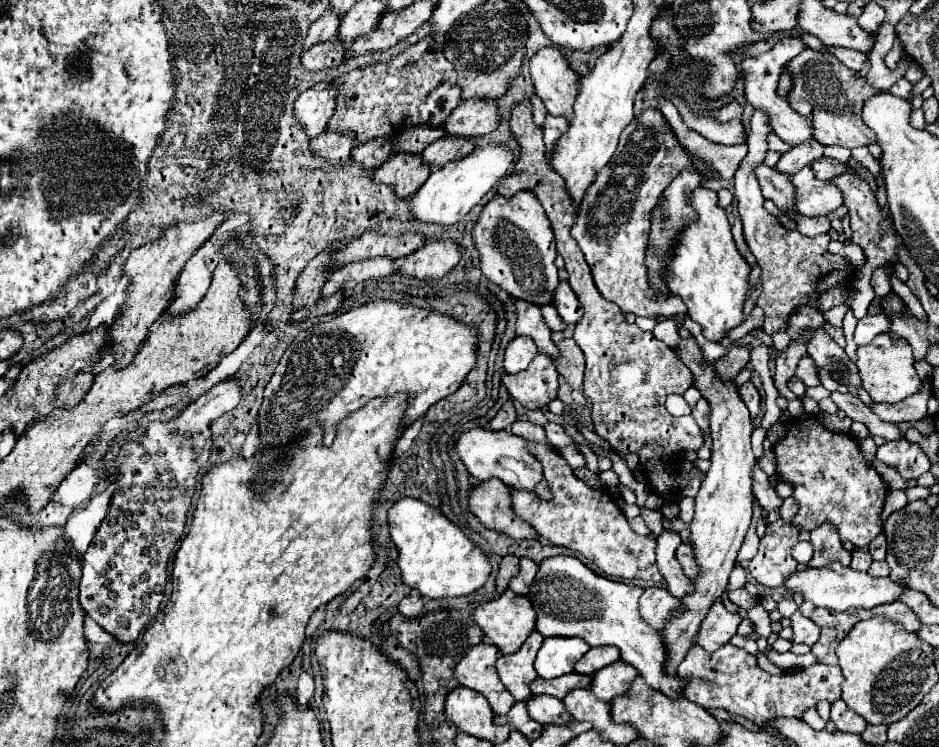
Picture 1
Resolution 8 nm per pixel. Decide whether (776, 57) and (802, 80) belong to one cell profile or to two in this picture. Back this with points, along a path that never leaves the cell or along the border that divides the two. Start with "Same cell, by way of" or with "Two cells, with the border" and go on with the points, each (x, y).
Two cells, with the border (785, 72), (784, 67), (789, 63), (789, 60), (795, 58), (795, 56), (797, 56), (799, 52), (802, 52), (803, 48), (806, 47)

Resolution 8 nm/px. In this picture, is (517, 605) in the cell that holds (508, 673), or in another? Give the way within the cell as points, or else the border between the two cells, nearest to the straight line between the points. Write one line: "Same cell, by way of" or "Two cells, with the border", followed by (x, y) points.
Two cells, with the border (500, 655), (512, 654), (513, 652), (519, 650), (520, 645), (523, 645), (523, 642), (527, 640), (528, 633), (531, 633), (534, 629), (536, 629)

